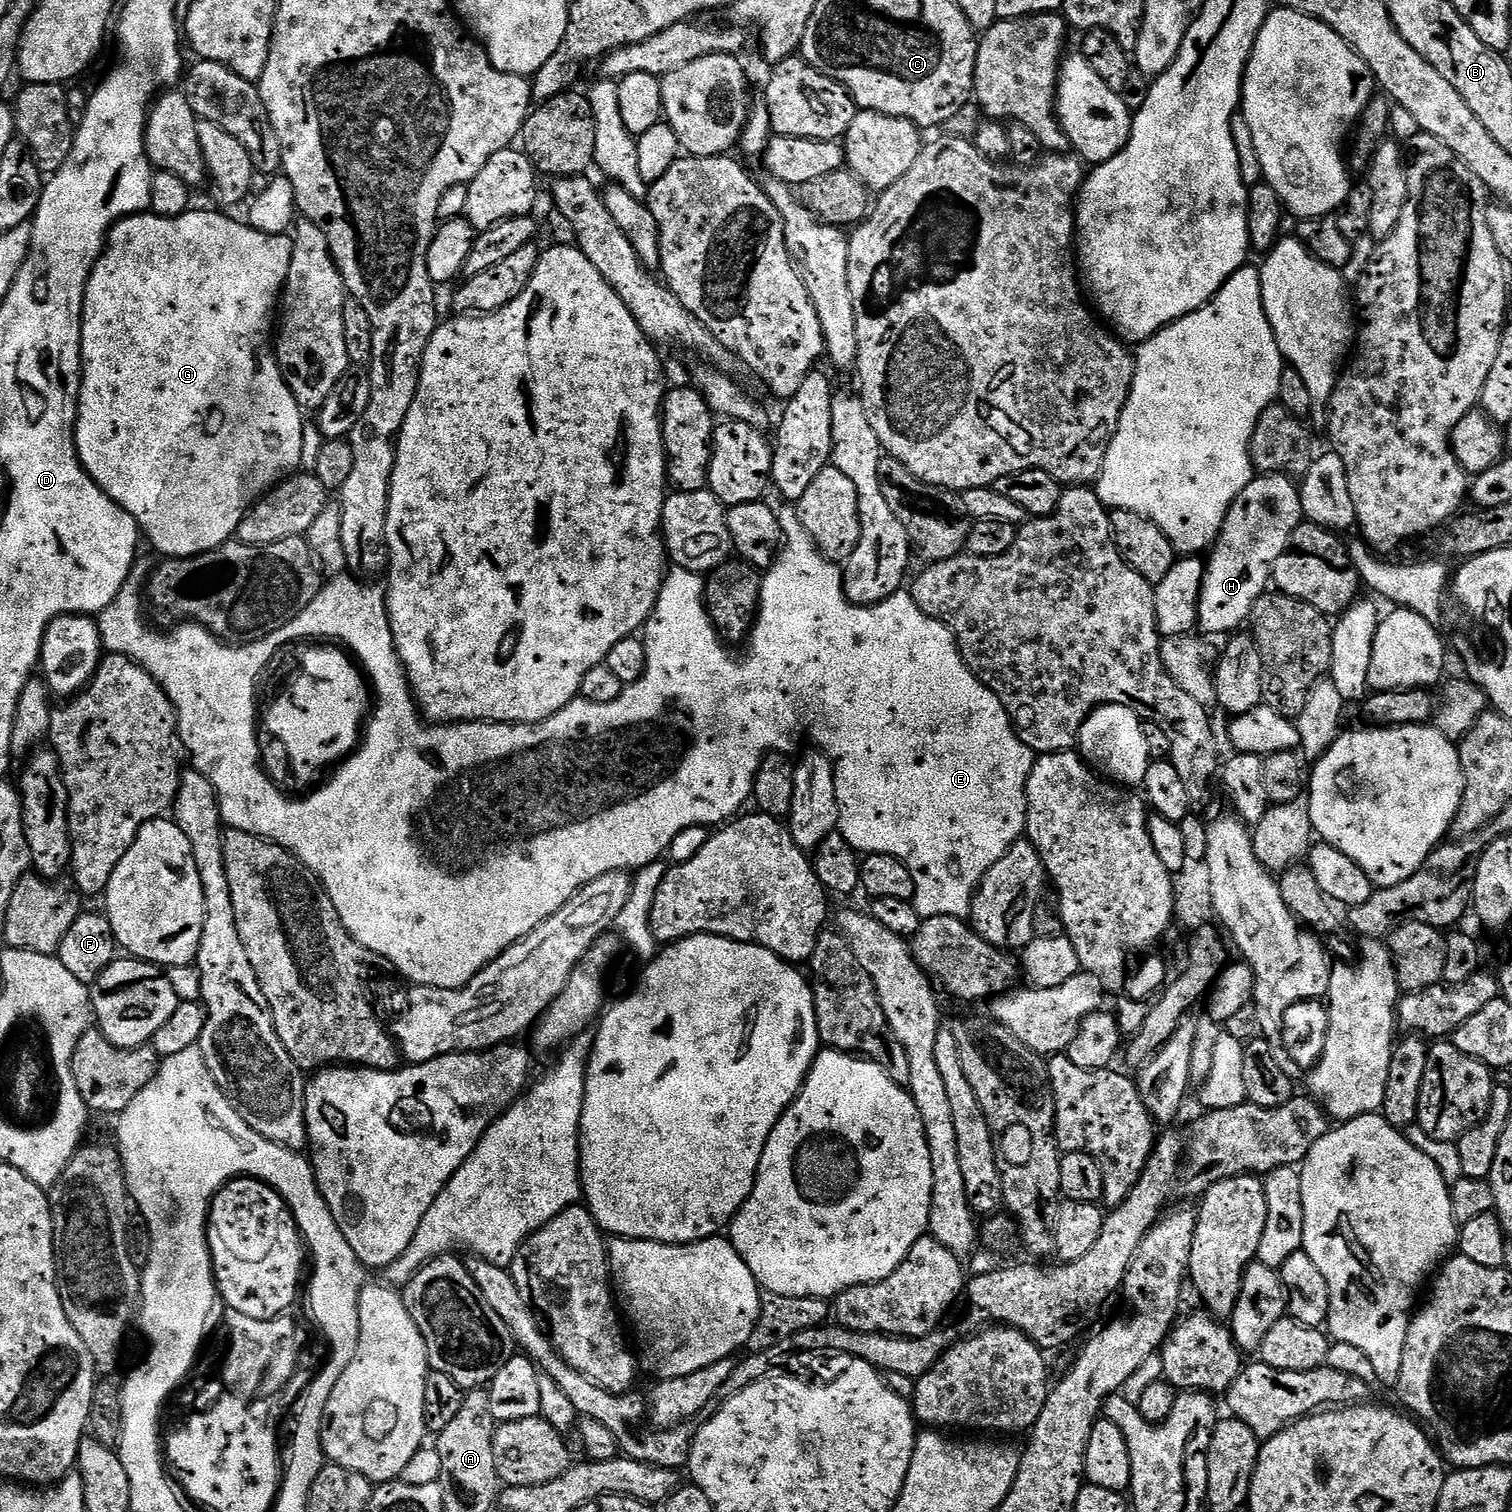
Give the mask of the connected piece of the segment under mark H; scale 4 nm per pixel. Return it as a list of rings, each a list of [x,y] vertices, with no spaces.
[[[1257,475],[1248,483],[1246,490],[1242,490],[1242,494],[1234,498],[1224,519],[1220,535],[1217,536],[1206,560],[1204,581],[1198,602],[1198,618],[1200,619],[1198,628],[1201,633],[1209,637],[1220,636],[1223,632],[1232,634],[1239,629],[1236,627],[1243,620],[1245,623],[1251,617],[1252,607],[1258,602],[1260,596],[1265,595],[1267,588],[1264,587],[1269,587],[1273,566],[1278,562],[1278,558],[1282,558],[1282,554],[1287,552],[1289,544],[1292,543],[1292,532],[1303,520],[1304,511],[1300,501],[1299,487],[1287,476]]]

